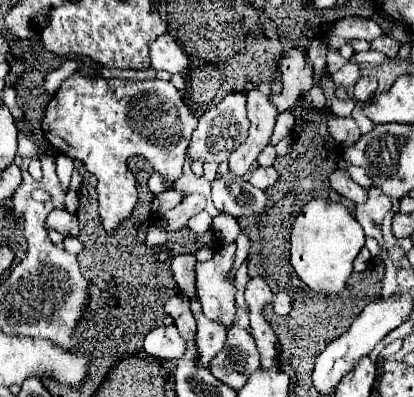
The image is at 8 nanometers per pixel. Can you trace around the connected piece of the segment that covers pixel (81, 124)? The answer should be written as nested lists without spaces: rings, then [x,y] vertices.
[[[73,74],[63,82],[43,118],[47,142],[61,154],[83,162],[85,168],[97,176],[99,216],[107,234],[115,234],[137,204],[135,176],[127,168],[127,158],[135,154],[143,156],[151,162],[155,172],[167,172],[167,180],[173,184],[181,176],[183,150],[187,150],[195,126],[195,112],[185,104],[183,94],[171,82],[91,80],[81,74]]]

